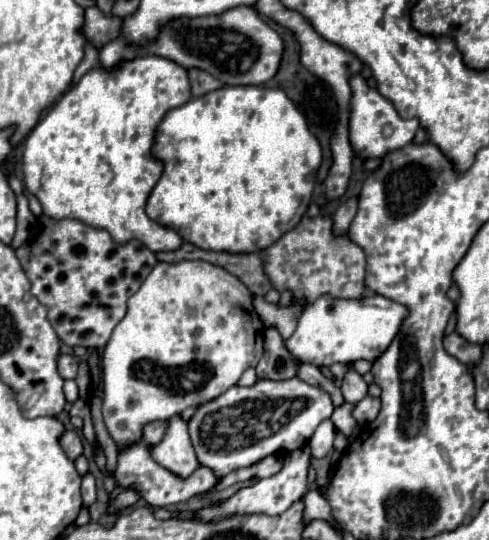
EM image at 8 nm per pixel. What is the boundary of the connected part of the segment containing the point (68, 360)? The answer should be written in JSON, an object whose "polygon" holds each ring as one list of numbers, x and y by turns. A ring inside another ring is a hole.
{"polygon":[[62,354,58,358,58,372,64,380,68,378,76,378,76,372,78,372,78,358,76,356,68,356,68,354]]}

